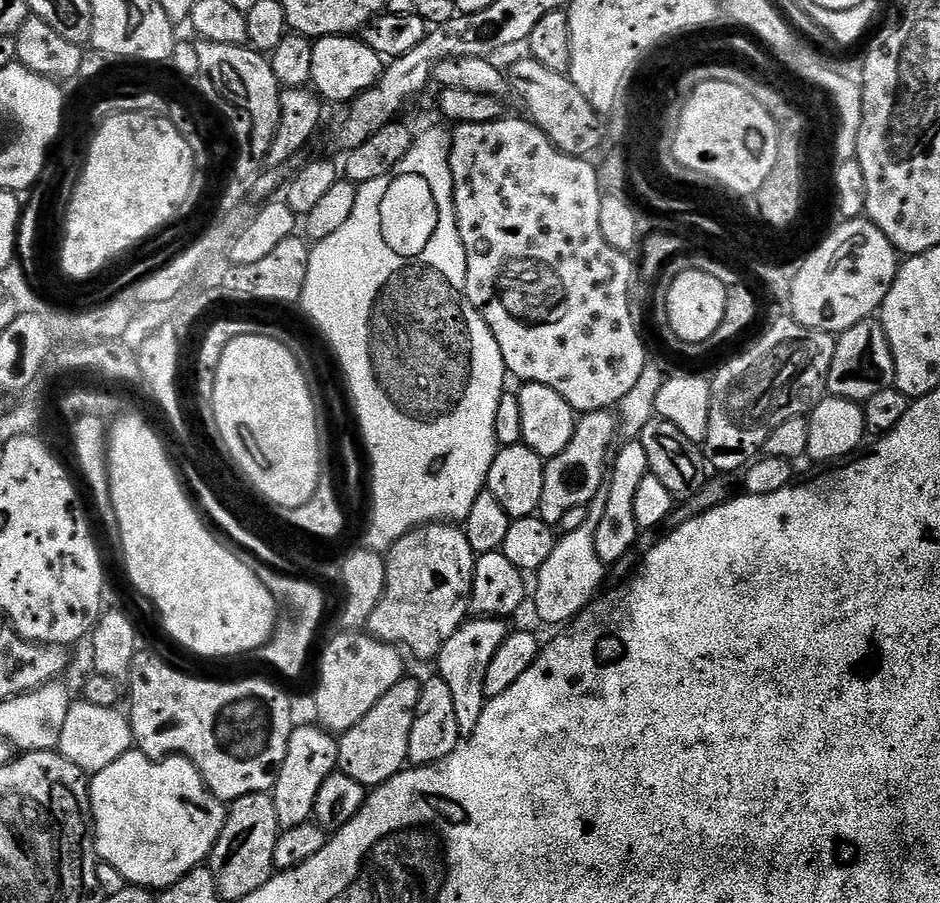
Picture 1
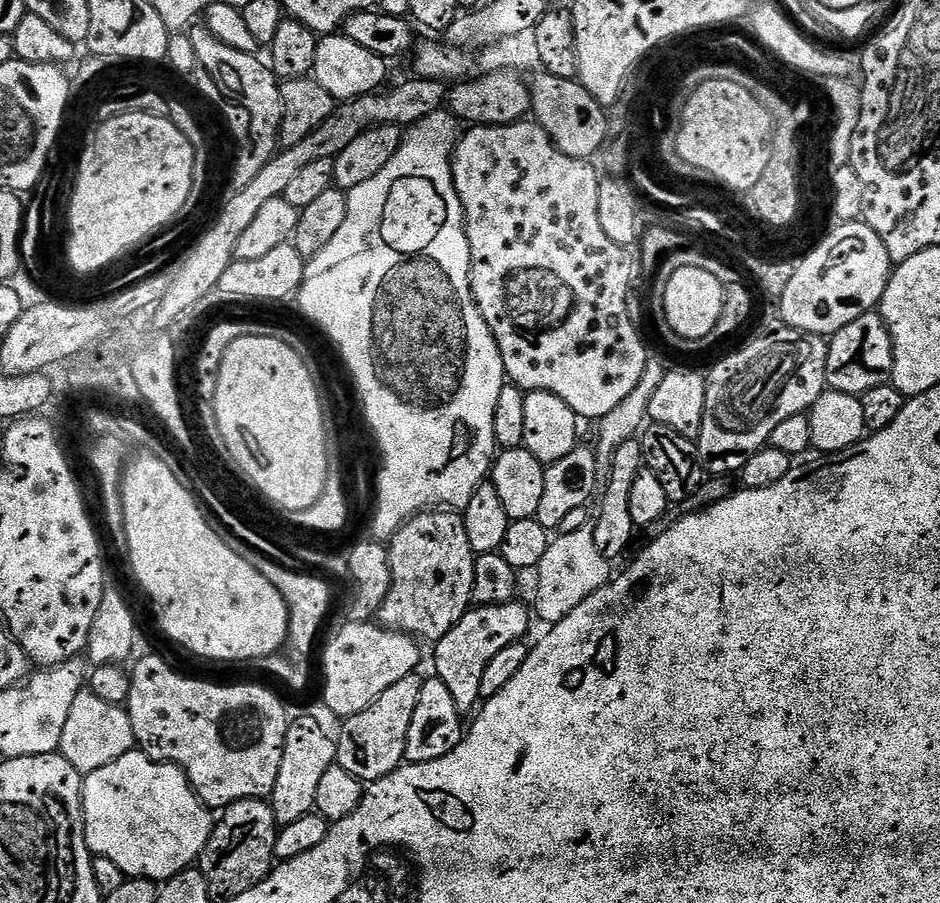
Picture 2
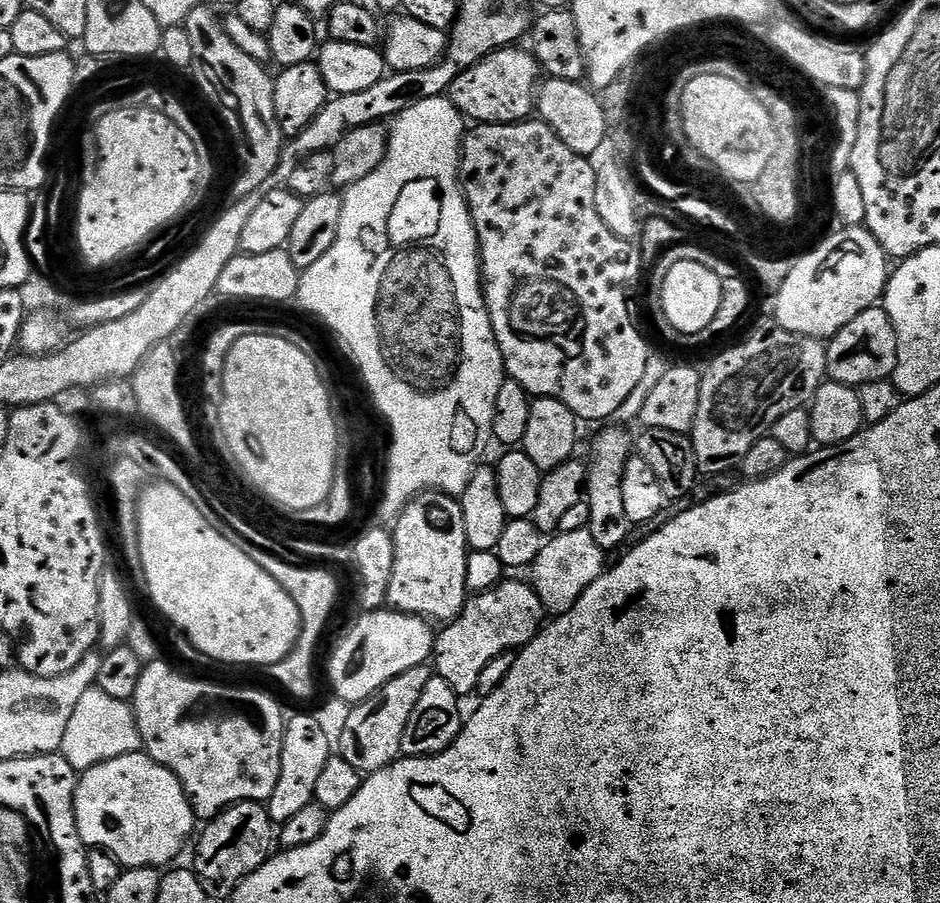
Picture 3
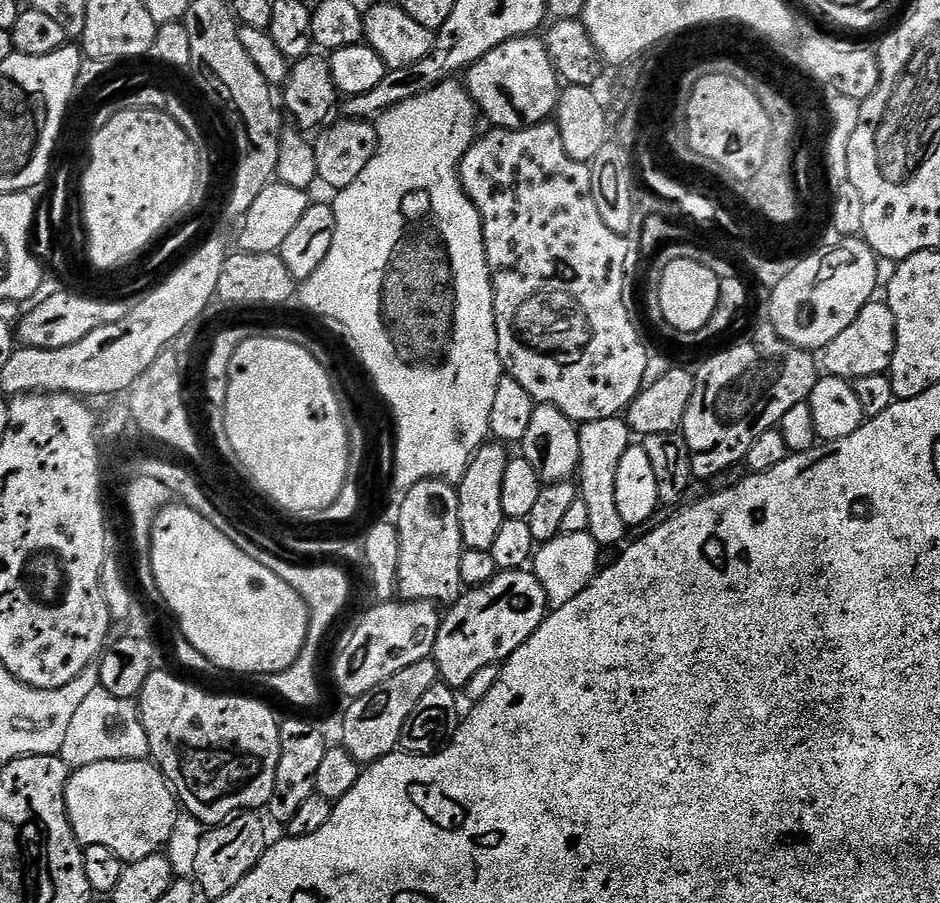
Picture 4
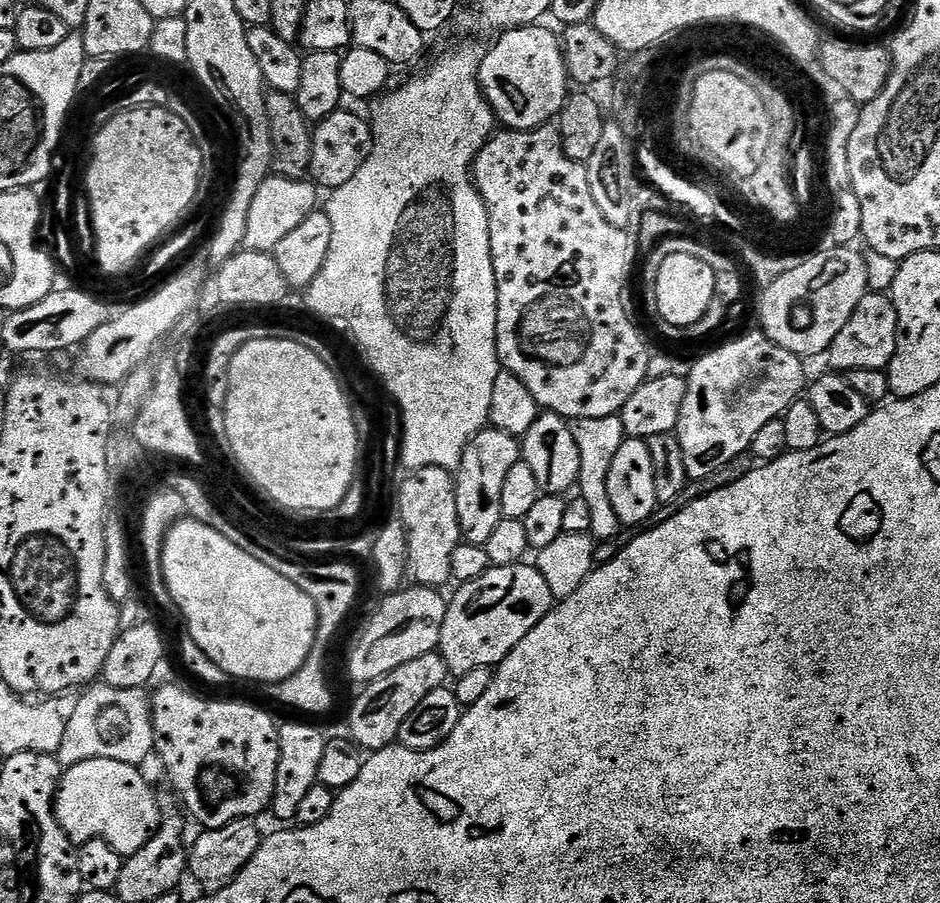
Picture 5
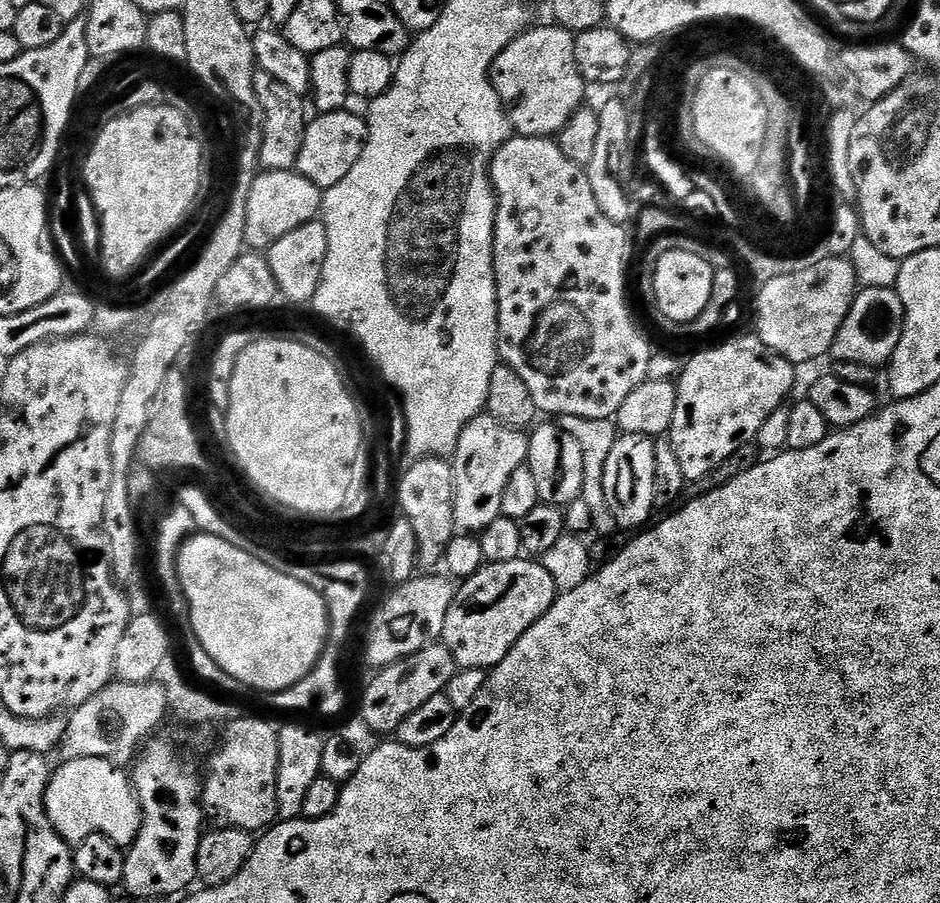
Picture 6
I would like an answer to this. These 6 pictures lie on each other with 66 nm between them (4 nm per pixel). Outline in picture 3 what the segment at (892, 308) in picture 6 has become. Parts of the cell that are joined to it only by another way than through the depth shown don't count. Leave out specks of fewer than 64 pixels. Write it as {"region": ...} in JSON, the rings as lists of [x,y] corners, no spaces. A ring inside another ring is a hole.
{"region":[[[883,306],[862,310],[858,318],[846,322],[846,326],[827,341],[826,347],[826,376],[833,384],[858,389],[866,382],[891,380],[898,366],[898,338],[894,322],[890,322],[890,314],[886,314]]]}

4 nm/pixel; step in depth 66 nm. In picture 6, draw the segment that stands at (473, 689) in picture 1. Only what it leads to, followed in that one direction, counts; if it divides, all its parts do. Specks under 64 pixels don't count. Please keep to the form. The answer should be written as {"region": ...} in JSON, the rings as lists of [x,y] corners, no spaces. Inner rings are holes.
{"region":[[[521,558],[510,562],[498,562],[497,564],[485,563],[470,579],[463,581],[456,588],[456,597],[452,599],[450,610],[446,614],[446,626],[442,642],[450,650],[452,657],[456,659],[460,668],[482,668],[491,670],[499,666],[502,658],[510,654],[510,650],[550,610],[555,602],[558,589],[554,586],[554,578],[545,570],[543,563],[536,558]]]}

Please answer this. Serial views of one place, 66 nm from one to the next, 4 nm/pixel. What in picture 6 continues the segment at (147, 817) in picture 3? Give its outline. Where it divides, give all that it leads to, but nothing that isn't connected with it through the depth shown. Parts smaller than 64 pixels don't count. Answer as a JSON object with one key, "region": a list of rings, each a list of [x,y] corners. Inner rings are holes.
{"region":[[[102,758],[64,760],[61,765],[49,775],[44,795],[46,814],[54,830],[69,846],[81,844],[90,834],[101,832],[119,848],[131,848],[140,832],[140,803],[129,773]]]}

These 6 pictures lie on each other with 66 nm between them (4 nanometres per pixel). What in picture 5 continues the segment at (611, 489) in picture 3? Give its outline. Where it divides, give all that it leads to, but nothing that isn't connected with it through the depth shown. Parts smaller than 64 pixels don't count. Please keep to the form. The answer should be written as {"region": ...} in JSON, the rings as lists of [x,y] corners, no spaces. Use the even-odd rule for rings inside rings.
{"region":[[[619,414],[606,418],[582,418],[571,421],[571,425],[580,455],[578,496],[586,500],[590,510],[591,535],[597,541],[612,540],[622,531],[622,525],[618,514],[614,514],[614,505],[610,503],[610,490],[606,490],[606,478],[610,478],[610,462],[614,462],[614,454],[618,454],[626,439],[622,418]]]}

